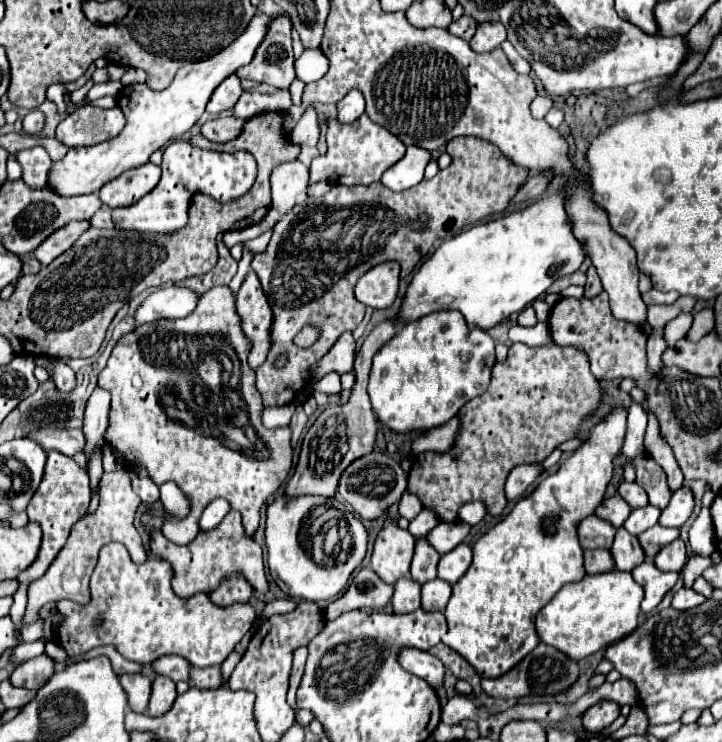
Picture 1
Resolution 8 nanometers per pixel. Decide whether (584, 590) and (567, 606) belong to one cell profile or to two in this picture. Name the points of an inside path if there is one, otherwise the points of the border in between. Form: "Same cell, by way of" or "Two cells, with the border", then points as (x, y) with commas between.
Same cell, by way of (578, 595)

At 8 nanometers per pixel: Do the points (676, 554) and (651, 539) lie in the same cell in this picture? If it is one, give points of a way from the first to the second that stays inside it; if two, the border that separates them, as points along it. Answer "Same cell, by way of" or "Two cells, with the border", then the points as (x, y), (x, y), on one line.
Two cells, with the border (653, 560), (653, 558), (664, 547), (666, 547), (666, 545), (670, 545), (670, 543), (673, 543), (676, 539), (680, 538)

